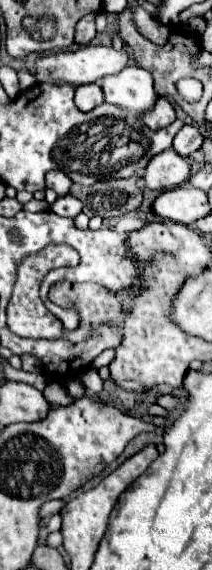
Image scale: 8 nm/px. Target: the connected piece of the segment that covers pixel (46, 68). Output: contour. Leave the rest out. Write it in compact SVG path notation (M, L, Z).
M87 45L83 49L77 49L77 51L59 51L59 53L51 53L51 55L45 55L41 59L35 61L35 79L37 83L69 83L73 87L79 87L79 85L87 85L87 83L97 83L101 81L105 75L113 75L113 73L119 73L123 67L127 65L127 53L121 49L121 51L115 51L113 47L93 47L93 45Z

